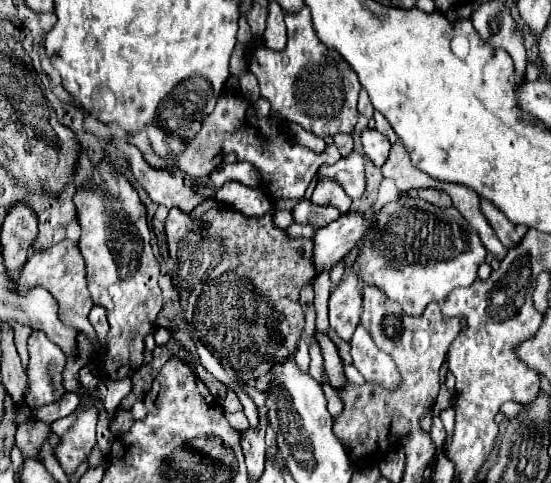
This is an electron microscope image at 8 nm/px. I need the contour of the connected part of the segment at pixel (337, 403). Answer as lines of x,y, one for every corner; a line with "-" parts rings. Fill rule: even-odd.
325,373
325,383
322,385
323,391
325,392
325,396
327,398
327,408
332,416
332,419
334,420
339,414
341,414
343,410
343,402
337,396
337,393
333,388
331,388
329,379
327,374

